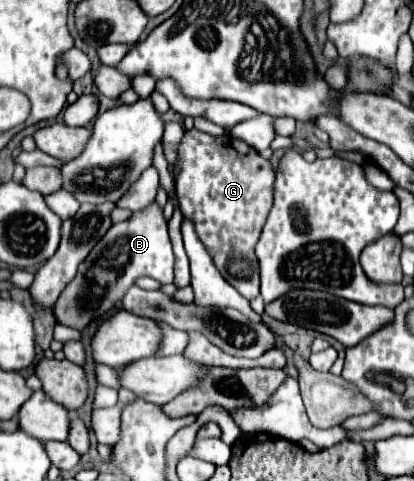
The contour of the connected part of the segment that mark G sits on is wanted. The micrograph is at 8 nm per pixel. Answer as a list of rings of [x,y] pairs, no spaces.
[[[198,129],[186,131],[176,157],[176,193],[182,215],[196,223],[196,233],[214,259],[222,277],[246,299],[254,299],[260,287],[254,245],[272,207],[274,169],[258,153],[234,139],[212,137]]]

